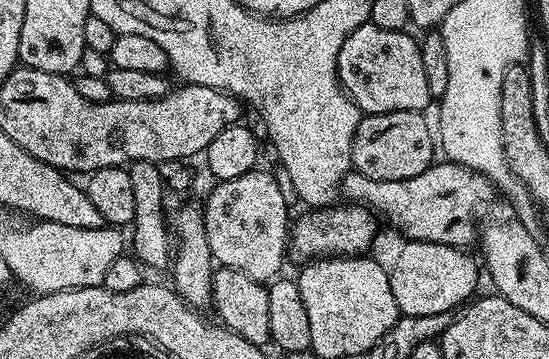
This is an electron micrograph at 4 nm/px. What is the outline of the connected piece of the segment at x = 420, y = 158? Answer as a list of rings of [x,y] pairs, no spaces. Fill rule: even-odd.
[[[386,112],[364,115],[353,134],[351,167],[365,178],[397,182],[417,178],[437,156],[437,140],[423,112]],[[436,152],[436,156],[435,156]]]

